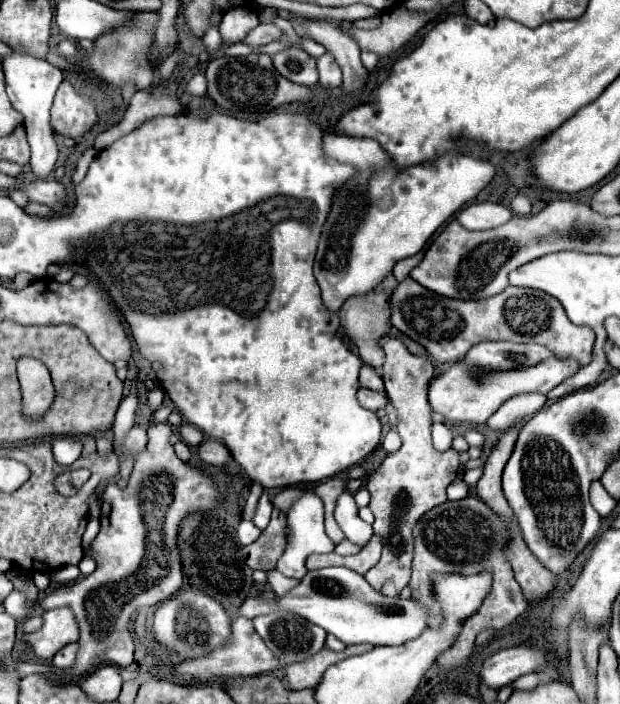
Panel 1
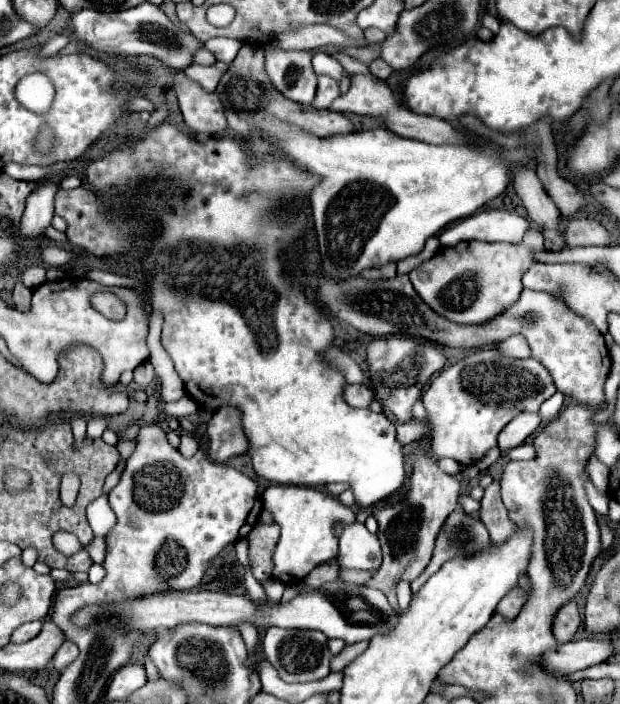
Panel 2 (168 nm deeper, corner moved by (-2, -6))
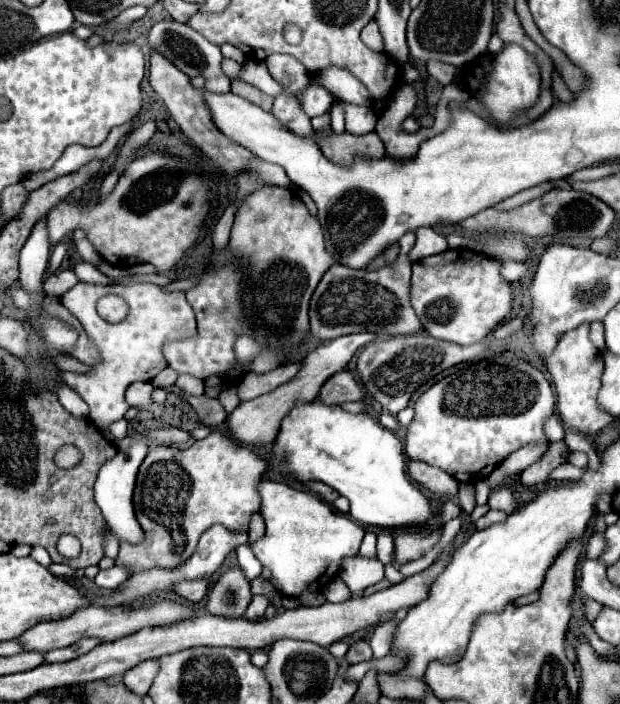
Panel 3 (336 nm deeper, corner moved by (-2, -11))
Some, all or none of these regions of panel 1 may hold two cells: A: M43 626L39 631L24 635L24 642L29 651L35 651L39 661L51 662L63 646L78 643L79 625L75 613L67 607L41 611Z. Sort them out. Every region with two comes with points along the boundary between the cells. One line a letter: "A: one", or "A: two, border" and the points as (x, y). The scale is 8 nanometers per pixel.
A: one

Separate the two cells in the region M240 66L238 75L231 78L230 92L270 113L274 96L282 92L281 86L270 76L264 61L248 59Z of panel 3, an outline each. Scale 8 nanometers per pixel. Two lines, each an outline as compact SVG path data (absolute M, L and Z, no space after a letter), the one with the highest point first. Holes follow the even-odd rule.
M248 59L242 62L240 66L241 69L236 75L236 79L241 79L245 83L259 88L259 90L265 92L265 95L271 97L277 96L277 94L282 92L281 86L270 76L264 61Z
M231 78L230 92L256 104L259 108L264 109L265 112L270 113L271 109L273 109L274 97L265 95L265 92L249 83L245 83L241 79Z

